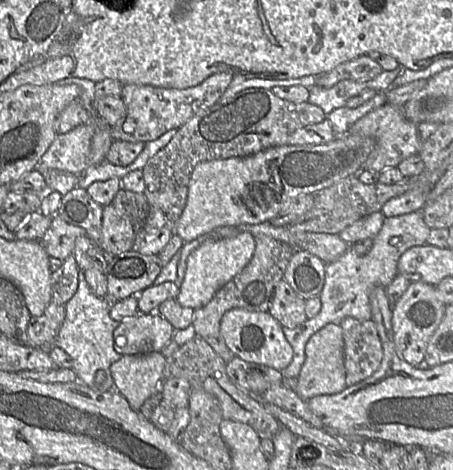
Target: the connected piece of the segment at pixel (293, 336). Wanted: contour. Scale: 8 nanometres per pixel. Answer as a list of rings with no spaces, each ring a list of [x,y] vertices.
[[[421,211],[385,218],[378,234],[372,239],[371,249],[364,254],[356,255],[353,244],[337,260],[326,263],[325,283],[319,295],[321,310],[313,318],[295,328],[284,328],[284,335],[293,348],[291,363],[284,369],[283,376],[297,379],[305,361],[305,346],[310,337],[330,323],[337,323],[353,317],[359,320],[371,320],[370,293],[375,286],[387,287],[397,275],[397,263],[400,256],[413,246],[426,243],[430,228],[426,225]]]

